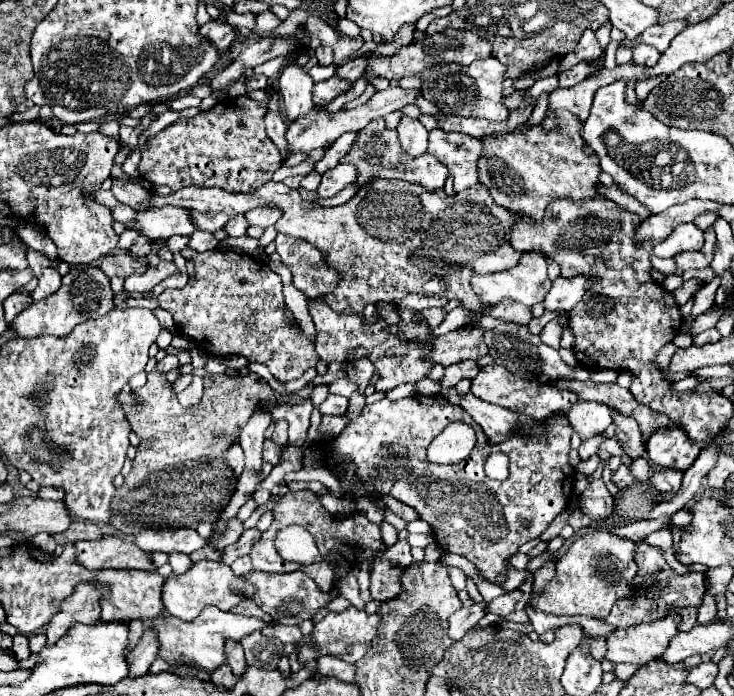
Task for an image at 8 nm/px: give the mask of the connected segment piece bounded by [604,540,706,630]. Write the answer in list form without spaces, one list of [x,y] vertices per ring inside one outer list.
[[[644,540],[636,542],[634,550],[634,562],[638,566],[638,574],[634,576],[634,594],[626,600],[618,600],[612,608],[612,612],[604,618],[606,624],[614,628],[626,628],[636,626],[642,622],[652,622],[668,616],[670,608],[676,608],[676,612],[682,616],[678,630],[690,630],[696,626],[696,612],[702,604],[702,598],[706,594],[704,586],[704,572],[688,572],[684,576],[678,576],[672,572],[672,568],[666,564],[660,548],[648,546]]]

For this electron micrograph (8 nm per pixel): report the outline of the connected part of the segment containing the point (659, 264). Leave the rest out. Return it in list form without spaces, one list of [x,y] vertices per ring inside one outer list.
[[[654,255],[650,256],[650,261],[653,268],[656,268],[659,272],[664,272],[664,274],[672,274],[674,270],[676,270],[676,266],[674,266],[674,259],[662,259],[658,258]]]

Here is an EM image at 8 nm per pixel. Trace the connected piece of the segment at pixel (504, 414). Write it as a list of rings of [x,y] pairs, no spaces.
[[[450,388],[446,392],[446,400],[450,404],[456,404],[460,408],[464,408],[476,424],[482,426],[486,438],[490,444],[500,444],[502,440],[506,440],[506,436],[510,436],[510,432],[522,424],[536,424],[534,420],[520,416],[518,412],[500,408],[500,406],[492,406],[484,400],[478,400],[472,392],[468,392],[466,396],[458,396],[454,388]]]

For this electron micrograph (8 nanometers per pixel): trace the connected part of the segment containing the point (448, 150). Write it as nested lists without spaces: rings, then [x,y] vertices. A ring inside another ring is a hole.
[[[440,128],[428,132],[428,152],[448,168],[456,192],[478,184],[476,160],[482,156],[480,148],[482,140],[460,132],[444,132]]]

